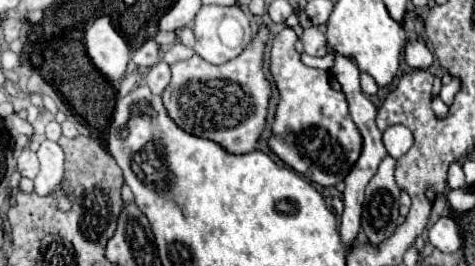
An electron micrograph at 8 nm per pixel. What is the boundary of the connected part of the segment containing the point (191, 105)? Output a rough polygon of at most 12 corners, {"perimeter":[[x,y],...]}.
{"perimeter":[[269,26],[235,60],[171,64],[163,92],[183,130],[255,150],[271,84]]}

